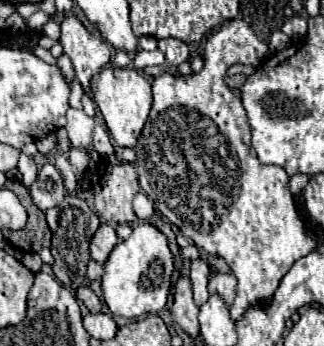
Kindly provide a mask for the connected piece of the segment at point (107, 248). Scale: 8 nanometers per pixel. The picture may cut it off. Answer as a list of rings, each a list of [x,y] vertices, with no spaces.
[[[104,222],[96,230],[96,234],[94,234],[92,242],[90,242],[90,256],[92,256],[92,260],[96,260],[98,264],[104,264],[108,260],[112,248],[118,244],[118,240],[120,238],[116,236],[116,230],[112,228],[112,224]]]

